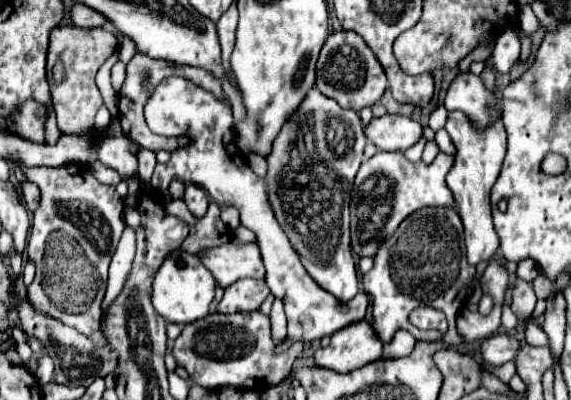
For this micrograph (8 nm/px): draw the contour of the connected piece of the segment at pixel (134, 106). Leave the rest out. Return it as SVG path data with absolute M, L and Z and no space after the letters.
M135 54L133 60L127 64L127 78L125 78L125 90L121 88L119 92L119 122L121 122L121 128L125 132L125 136L129 140L133 140L135 144L151 150L151 152L157 152L157 150L175 150L175 148L185 148L187 144L187 136L177 136L177 138L171 138L171 136L159 136L155 132L149 130L149 126L145 124L145 118L143 118L143 104L147 100L147 94L153 92L153 88L167 76L183 76L183 78L189 78L193 84L201 86L203 90L211 92L217 100L223 100L223 102L229 102L227 96L223 94L221 90L221 82L215 80L215 76L207 76L207 72L203 72L203 68L191 68L191 66L177 66L177 64L171 64L171 62L165 62L165 60L151 60L149 56L139 56Z

